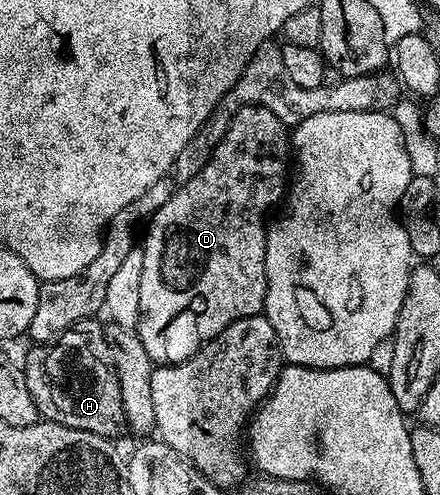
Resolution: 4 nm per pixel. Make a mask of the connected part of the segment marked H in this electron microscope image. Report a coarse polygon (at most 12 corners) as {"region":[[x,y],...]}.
{"region":[[79,320],[22,367],[45,421],[126,428],[104,324]]}

